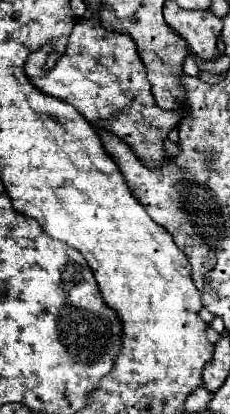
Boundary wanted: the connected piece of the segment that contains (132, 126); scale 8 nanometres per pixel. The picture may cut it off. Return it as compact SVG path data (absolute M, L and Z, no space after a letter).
M98 17L78 19L72 29L72 35L68 37L66 51L58 57L52 69L44 71L44 63L52 53L52 45L44 45L44 49L30 53L24 69L32 85L42 93L48 93L74 105L92 125L104 127L124 139L148 167L160 165L166 157L162 141L166 139L168 131L180 123L182 109L164 111L158 107L152 97L150 83L146 79L146 69L142 65L142 59L138 57L138 47L134 45L134 39L126 33L114 33L106 29L98 21Z

